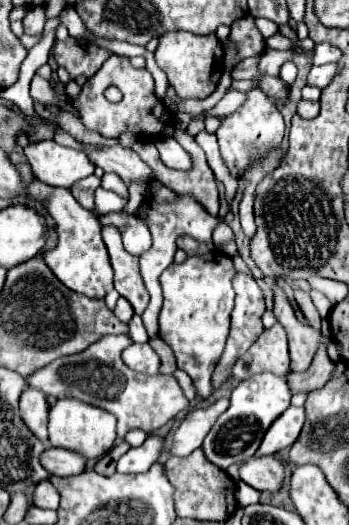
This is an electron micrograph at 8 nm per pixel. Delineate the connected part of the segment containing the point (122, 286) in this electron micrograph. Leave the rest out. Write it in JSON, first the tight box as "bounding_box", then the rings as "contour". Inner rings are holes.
{"bounding_box":[103,225,149,315],"contour":[[[115,225],[103,227],[103,241],[109,249],[111,265],[115,269],[115,289],[133,305],[135,313],[141,315],[149,305],[149,291],[141,279],[137,257],[125,251],[121,231]]]}

